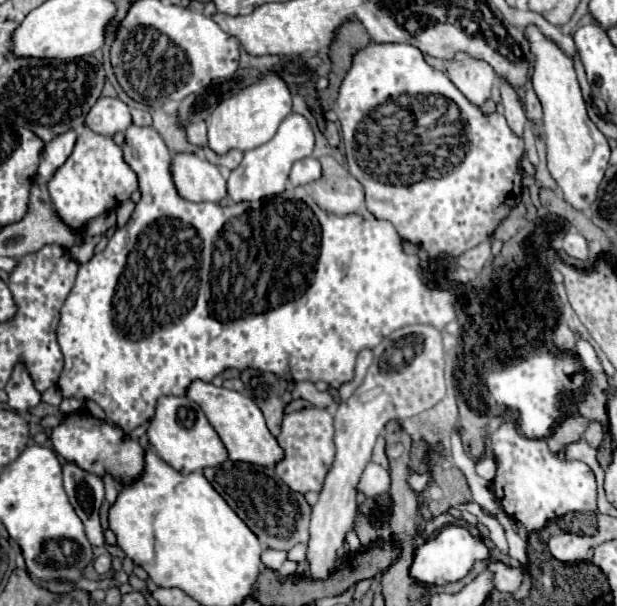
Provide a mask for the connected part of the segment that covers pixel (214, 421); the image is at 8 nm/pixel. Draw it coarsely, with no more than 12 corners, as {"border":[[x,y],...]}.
{"border":[[193,382],[233,462],[275,468],[285,450],[249,396]]}

